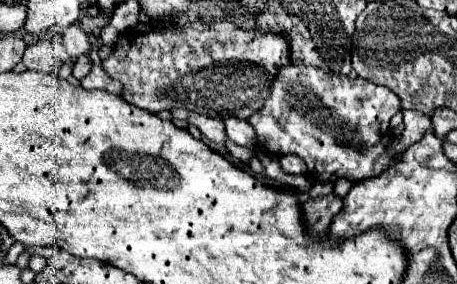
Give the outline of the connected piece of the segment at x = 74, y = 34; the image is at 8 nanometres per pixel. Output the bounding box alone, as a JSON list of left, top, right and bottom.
[61,25,91,57]

